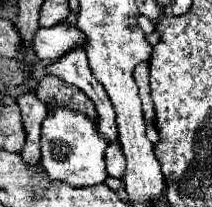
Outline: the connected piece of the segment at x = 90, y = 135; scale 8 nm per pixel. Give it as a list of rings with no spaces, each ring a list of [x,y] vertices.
[[[52,108],[48,110],[46,120],[42,122],[42,158],[40,164],[52,180],[68,182],[70,186],[94,186],[102,184],[106,174],[104,164],[106,140],[98,134],[98,126],[92,118],[78,110],[70,108]]]

